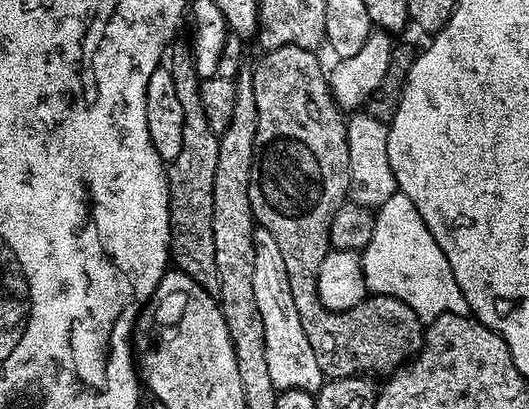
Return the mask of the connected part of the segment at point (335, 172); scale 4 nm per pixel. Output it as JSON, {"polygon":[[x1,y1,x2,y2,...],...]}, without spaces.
{"polygon":[[283,47,261,54,260,64,251,68,252,84,254,85,254,101,258,105,258,129,254,137,254,161,252,162,252,176,250,177,250,205,252,206,252,217,259,226,265,227,274,237,278,249,282,252,282,261,286,261,286,273,290,277,290,293,294,297,294,305,298,308,298,321,302,321,302,329,306,329,306,341,310,341,310,349,314,349,314,357,318,357,318,365,322,373,329,380,350,378,352,376,363,376,370,371,384,371,391,373,398,367,403,367,412,356,420,352,424,344,425,324,418,313,414,311,404,300,398,300,394,296,369,294,360,304,354,305,348,311,328,311,319,301,319,294,316,291,316,275,319,273,320,261,326,257,330,250,328,242,328,230,332,224,334,213,349,198,350,192,350,153,348,152,348,125,342,118,341,108,332,97,330,90,330,79,326,74,326,67,320,64,319,54,316,51,307,51,301,47]]}

